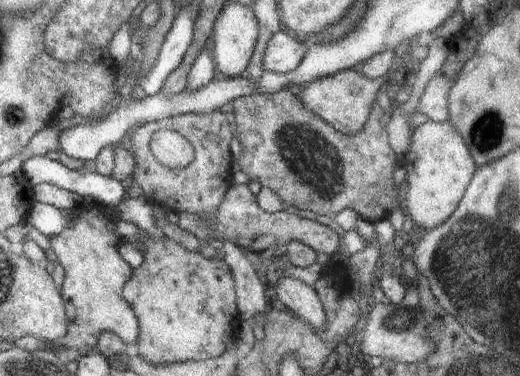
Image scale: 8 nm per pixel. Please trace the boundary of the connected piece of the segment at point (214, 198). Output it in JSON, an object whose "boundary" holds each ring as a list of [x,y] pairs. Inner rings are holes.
{"boundary":[[[228,108],[212,111],[208,115],[181,114],[172,115],[159,121],[152,121],[140,127],[134,127],[125,138],[125,143],[136,157],[138,165],[131,175],[151,203],[162,205],[166,212],[192,213],[196,217],[212,215],[214,209],[224,199],[224,193],[228,190],[231,178],[231,141],[233,138],[233,124]],[[158,131],[176,131],[182,135],[195,152],[192,163],[184,169],[168,169],[156,161],[156,157],[150,151],[150,137]]]}

